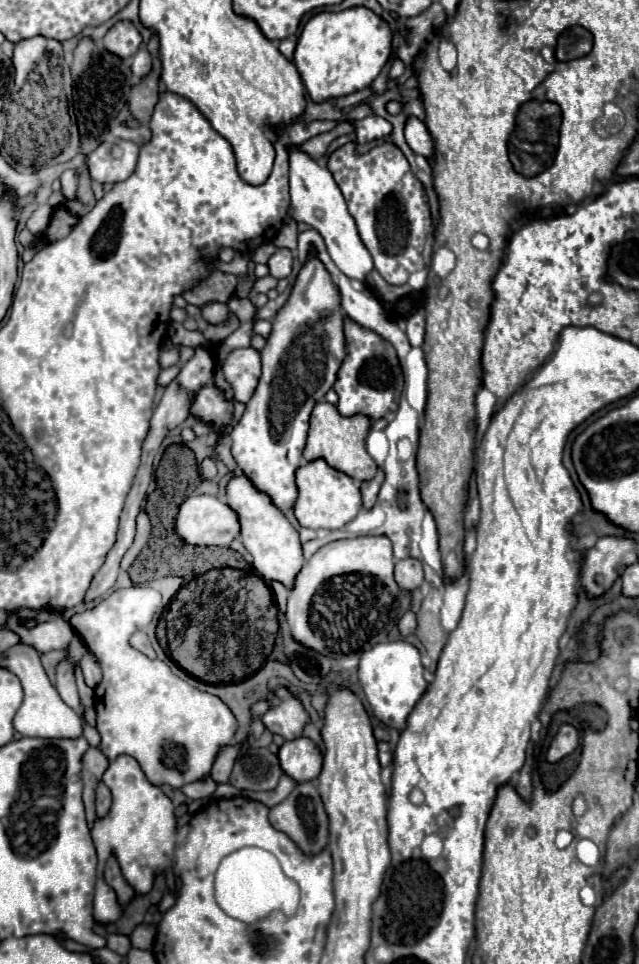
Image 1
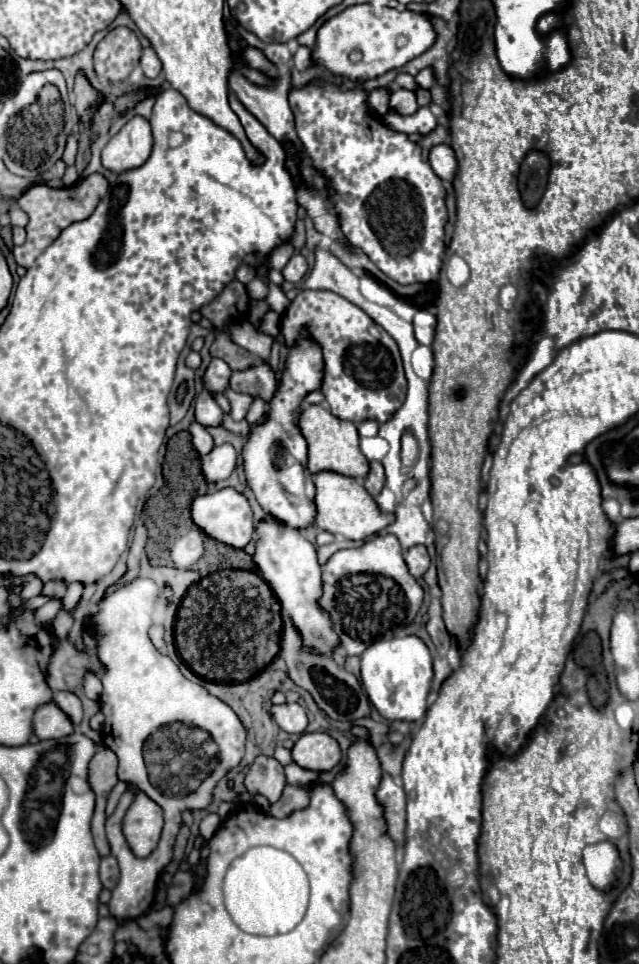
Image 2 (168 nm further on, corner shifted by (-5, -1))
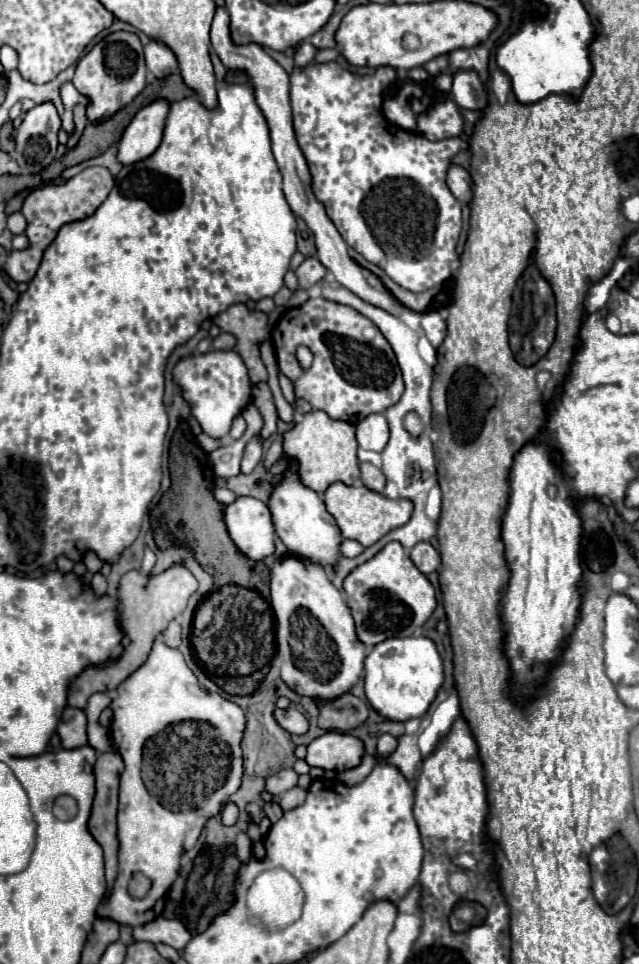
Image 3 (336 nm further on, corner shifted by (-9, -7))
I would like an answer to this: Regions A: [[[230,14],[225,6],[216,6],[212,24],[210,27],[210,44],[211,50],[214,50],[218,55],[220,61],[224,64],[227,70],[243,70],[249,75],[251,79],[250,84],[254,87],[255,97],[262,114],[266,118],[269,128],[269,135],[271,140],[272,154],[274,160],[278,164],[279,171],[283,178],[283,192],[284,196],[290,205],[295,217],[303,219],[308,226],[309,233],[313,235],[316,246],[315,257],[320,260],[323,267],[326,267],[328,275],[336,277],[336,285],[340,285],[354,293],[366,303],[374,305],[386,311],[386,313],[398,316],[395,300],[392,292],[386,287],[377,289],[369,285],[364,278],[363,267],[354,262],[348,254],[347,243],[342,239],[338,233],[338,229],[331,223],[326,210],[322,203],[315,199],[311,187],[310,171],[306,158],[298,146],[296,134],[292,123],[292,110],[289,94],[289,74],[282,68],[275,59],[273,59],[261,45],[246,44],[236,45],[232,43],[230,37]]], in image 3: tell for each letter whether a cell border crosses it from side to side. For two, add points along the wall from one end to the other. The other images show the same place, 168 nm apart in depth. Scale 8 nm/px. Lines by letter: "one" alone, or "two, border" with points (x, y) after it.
A: one

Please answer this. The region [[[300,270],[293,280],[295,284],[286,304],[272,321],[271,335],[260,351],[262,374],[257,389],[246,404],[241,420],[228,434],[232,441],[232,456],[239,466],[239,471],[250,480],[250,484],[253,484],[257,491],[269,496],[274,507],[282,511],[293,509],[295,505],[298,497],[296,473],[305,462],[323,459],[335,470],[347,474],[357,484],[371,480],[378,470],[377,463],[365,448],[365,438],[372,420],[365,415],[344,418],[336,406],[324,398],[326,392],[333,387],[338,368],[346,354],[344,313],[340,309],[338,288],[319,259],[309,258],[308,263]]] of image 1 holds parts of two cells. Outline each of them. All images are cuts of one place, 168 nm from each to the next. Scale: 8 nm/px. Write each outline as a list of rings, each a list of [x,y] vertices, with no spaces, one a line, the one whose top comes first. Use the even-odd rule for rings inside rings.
[[[313,257],[300,270],[286,304],[272,321],[271,335],[260,351],[262,374],[257,389],[246,404],[241,420],[228,434],[239,471],[282,511],[293,509],[298,497],[296,473],[305,463],[303,452],[311,412],[333,387],[346,354],[344,313],[331,275],[321,261]]]
[[[325,400],[319,402],[311,412],[308,436],[303,452],[304,461],[309,463],[323,459],[335,470],[347,474],[357,484],[371,480],[378,470],[377,463],[369,456],[365,448],[365,438],[369,433],[371,422],[372,420],[365,415],[344,418],[333,404]]]

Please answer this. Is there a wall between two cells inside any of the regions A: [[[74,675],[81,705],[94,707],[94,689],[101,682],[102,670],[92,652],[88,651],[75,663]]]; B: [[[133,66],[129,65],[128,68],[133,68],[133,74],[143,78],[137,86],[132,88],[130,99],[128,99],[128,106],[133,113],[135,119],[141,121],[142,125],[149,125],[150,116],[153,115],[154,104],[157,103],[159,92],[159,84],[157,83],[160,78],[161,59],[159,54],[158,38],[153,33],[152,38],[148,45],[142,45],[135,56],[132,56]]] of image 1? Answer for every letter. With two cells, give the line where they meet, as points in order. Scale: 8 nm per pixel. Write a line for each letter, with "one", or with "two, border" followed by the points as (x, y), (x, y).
A: two, border (78, 663), (77, 666), (81, 670), (84, 682), (93, 689)
B: two, border (146, 46), (146, 49), (151, 54), (151, 70), (142, 77)

